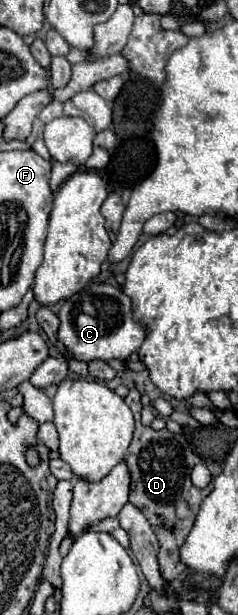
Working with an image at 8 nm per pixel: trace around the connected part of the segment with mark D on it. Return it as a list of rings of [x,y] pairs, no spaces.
[[[130,389],[128,397],[124,399],[126,405],[132,409],[136,419],[136,431],[134,439],[126,451],[126,463],[130,467],[132,475],[132,489],[130,489],[130,503],[136,505],[144,517],[150,521],[158,543],[158,565],[160,573],[166,581],[174,581],[180,573],[184,573],[188,567],[180,561],[180,547],[184,543],[184,537],[188,535],[190,527],[194,525],[194,519],[198,515],[198,507],[202,499],[212,491],[212,483],[206,489],[196,489],[190,483],[190,469],[200,463],[202,459],[192,453],[190,445],[182,435],[174,435],[168,429],[154,431],[152,427],[142,425],[140,421],[140,393],[136,389]]]

